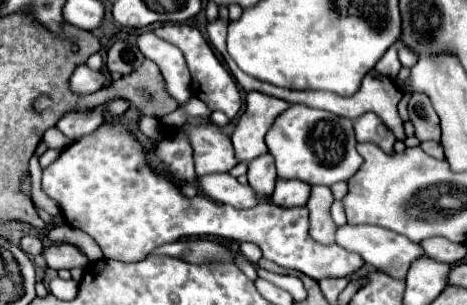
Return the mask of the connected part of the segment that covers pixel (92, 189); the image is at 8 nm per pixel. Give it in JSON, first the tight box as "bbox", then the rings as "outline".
{"bbox":[41,123,363,281],"outline":[[[113,123],[101,125],[91,135],[85,135],[85,137],[77,139],[73,145],[69,145],[55,163],[51,163],[49,167],[43,169],[41,187],[51,199],[55,199],[61,205],[63,217],[71,227],[85,231],[87,235],[91,235],[97,241],[105,259],[143,261],[155,247],[159,247],[163,243],[173,243],[181,237],[215,235],[215,237],[225,237],[225,239],[233,239],[239,243],[251,241],[263,251],[265,259],[269,259],[285,269],[301,271],[315,281],[321,281],[327,277],[349,277],[359,267],[363,267],[363,259],[357,253],[347,251],[337,243],[321,245],[309,235],[307,207],[285,209],[285,207],[277,207],[273,203],[261,203],[251,209],[235,209],[231,205],[221,205],[221,203],[215,203],[201,195],[197,195],[197,199],[183,197],[171,179],[147,169],[141,145],[123,125],[113,125]]]}

